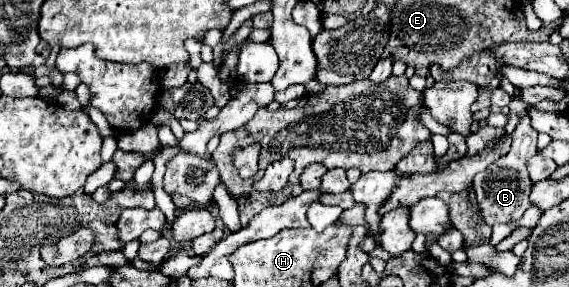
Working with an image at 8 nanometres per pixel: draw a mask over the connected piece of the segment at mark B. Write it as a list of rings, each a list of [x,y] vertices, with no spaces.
[[[522,147],[512,149],[508,155],[500,157],[498,161],[494,161],[492,165],[486,167],[486,171],[478,173],[474,177],[474,193],[476,193],[476,203],[480,205],[482,217],[486,221],[486,225],[494,227],[498,223],[510,223],[522,217],[522,213],[530,207],[530,189],[532,189],[532,181],[528,177],[526,171],[526,153]]]

